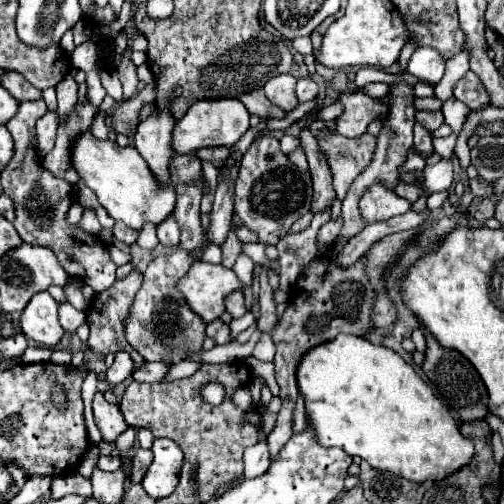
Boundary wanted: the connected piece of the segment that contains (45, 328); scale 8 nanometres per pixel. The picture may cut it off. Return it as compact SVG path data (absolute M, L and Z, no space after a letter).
M48 292L36 294L22 312L20 328L26 338L54 350L64 336L64 328L58 322L58 302Z

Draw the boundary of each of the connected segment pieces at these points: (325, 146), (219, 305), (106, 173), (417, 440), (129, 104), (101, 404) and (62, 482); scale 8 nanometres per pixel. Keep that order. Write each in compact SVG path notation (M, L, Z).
M322 128L316 132L316 140L322 154L328 158L338 200L344 200L354 178L366 168L366 164L370 164L376 150L376 136L364 134L358 138L346 138L334 130Z
M194 262L190 272L178 282L178 288L188 300L190 308L206 322L212 322L226 312L226 296L240 290L242 282L222 264L214 266L206 262Z
M84 132L76 138L72 146L72 164L78 170L80 178L88 188L92 188L106 208L106 212L114 218L140 232L146 222L158 226L166 216L174 212L176 192L172 184L160 184L150 172L146 160L138 154L134 146L120 148L112 140L96 140L90 132Z
M338 336L336 340L328 342L328 344L320 344L316 348L312 348L300 362L298 366L298 386L300 386L300 392L304 394L304 402L306 402L306 410L310 414L310 420L312 420L312 426L316 430L316 436L318 436L318 442L322 446L338 446L342 448L346 454L350 456L360 456L362 460L368 460L368 464L376 470L388 470L392 474L398 474L414 484L424 484L426 480L434 482L434 480L442 480L442 476L450 476L450 472L458 472L458 468L464 468L472 458L474 458L474 444L470 438L464 438L460 434L460 428L456 424L456 418L450 414L450 410L432 394L430 386L416 374L416 370L406 364L394 350L390 348L384 348L384 346L374 346L370 344L366 338L358 338L358 336Z
M150 82L144 90L136 92L132 98L120 102L116 106L116 110L110 114L112 116L112 130L116 134L130 136L132 126L138 126L140 124L140 110L146 104L154 104L156 102L156 92L158 90L154 88L154 82Z
M96 392L92 408L94 408L94 420L96 420L96 426L100 428L102 440L110 444L116 442L116 438L128 428L126 420L122 420L122 412L118 412L118 406L108 404L102 392Z
M72 472L70 476L58 476L58 480L52 480L52 488L50 488L52 500L64 498L66 494L74 494L74 492L92 492L90 480L76 472Z

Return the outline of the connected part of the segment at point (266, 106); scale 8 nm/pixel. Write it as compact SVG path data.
M258 88L254 92L246 92L246 96L234 96L234 98L238 98L250 114L256 114L256 116L268 116L270 114L270 116L276 116L276 118L284 116L284 112L270 106L270 102L264 98L262 88Z

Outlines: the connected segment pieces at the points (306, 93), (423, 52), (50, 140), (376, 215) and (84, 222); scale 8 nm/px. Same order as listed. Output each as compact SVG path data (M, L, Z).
M300 78L298 84L296 84L296 96L300 100L300 104L308 102L308 100L314 100L318 94L318 86L312 78Z
M418 46L408 62L408 72L426 82L440 82L446 72L446 60L430 46Z
M48 112L36 122L36 140L38 140L38 154L46 156L54 148L54 138L58 130L58 112Z
M372 186L366 190L366 194L360 200L360 210L362 216L366 218L368 224L372 222L382 222L382 220L390 220L392 216L404 214L412 208L412 204L400 196L396 196L394 192L386 190L384 186Z
M90 208L84 210L84 216L82 216L82 220L80 220L80 226L82 226L86 232L90 232L90 234L100 232L100 228L102 228L100 222L98 222L98 218L96 218L96 212L90 210Z

